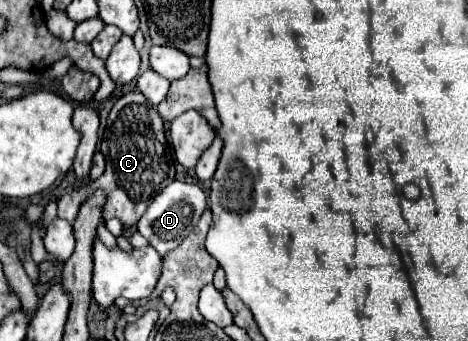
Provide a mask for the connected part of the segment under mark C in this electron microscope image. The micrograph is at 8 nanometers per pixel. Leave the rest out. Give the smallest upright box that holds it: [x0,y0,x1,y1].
[58,91,176,227]

